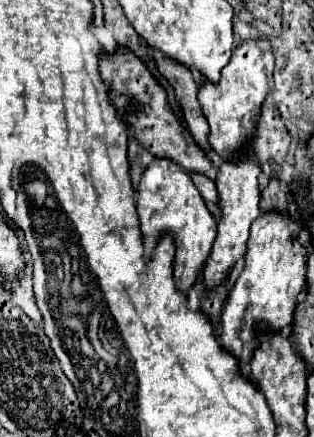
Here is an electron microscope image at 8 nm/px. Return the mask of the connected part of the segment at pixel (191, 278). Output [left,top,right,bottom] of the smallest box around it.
[137,159,217,293]

